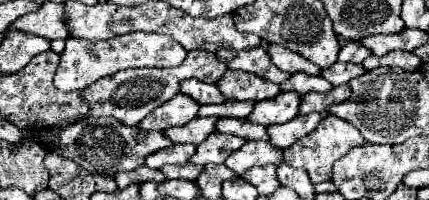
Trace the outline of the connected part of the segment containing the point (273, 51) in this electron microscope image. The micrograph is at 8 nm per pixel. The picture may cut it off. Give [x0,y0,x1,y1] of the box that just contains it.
[268,45,320,75]

